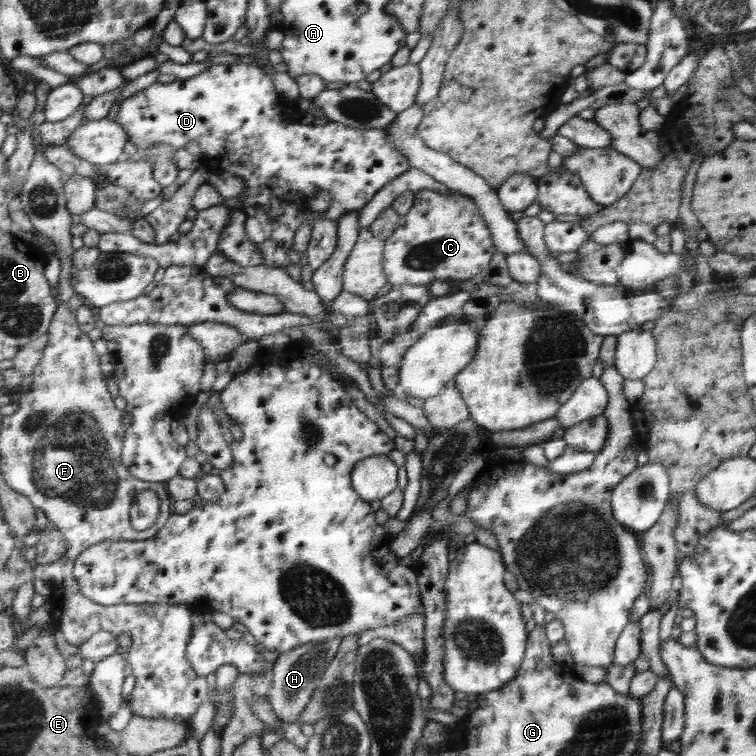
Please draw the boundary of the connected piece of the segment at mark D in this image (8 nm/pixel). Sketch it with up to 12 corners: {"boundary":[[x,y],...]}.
{"boundary":[[250,63],[153,83],[117,124],[144,159],[238,160],[246,236],[285,269],[404,175],[386,129],[286,124]]}

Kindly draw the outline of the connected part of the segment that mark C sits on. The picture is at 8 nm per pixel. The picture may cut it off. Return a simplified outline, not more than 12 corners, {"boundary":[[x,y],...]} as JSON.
{"boundary":[[416,191],[385,240],[390,284],[467,281],[493,234],[462,192]]}

